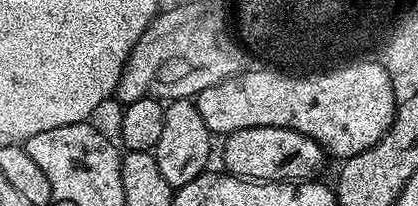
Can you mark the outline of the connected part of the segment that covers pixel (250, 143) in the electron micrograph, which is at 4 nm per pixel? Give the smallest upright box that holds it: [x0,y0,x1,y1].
[222,127,325,181]

